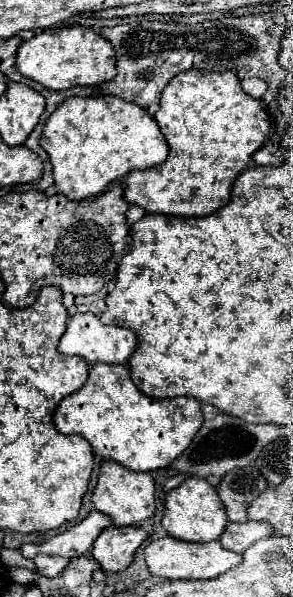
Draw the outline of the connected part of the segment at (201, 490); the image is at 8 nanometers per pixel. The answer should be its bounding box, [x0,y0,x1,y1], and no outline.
[163,475,229,541]

